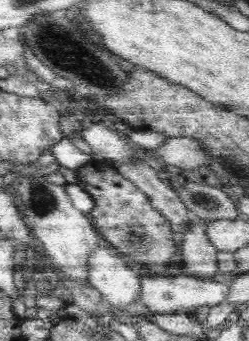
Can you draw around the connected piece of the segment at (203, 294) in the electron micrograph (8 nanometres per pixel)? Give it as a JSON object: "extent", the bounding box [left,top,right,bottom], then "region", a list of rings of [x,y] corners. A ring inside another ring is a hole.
{"extent":[139,272,233,314],"region":[[[168,272],[163,275],[148,274],[139,276],[141,282],[140,303],[146,309],[163,312],[163,314],[187,313],[202,306],[221,305],[229,295],[233,275],[214,279],[201,279],[193,276],[179,276]]]}

